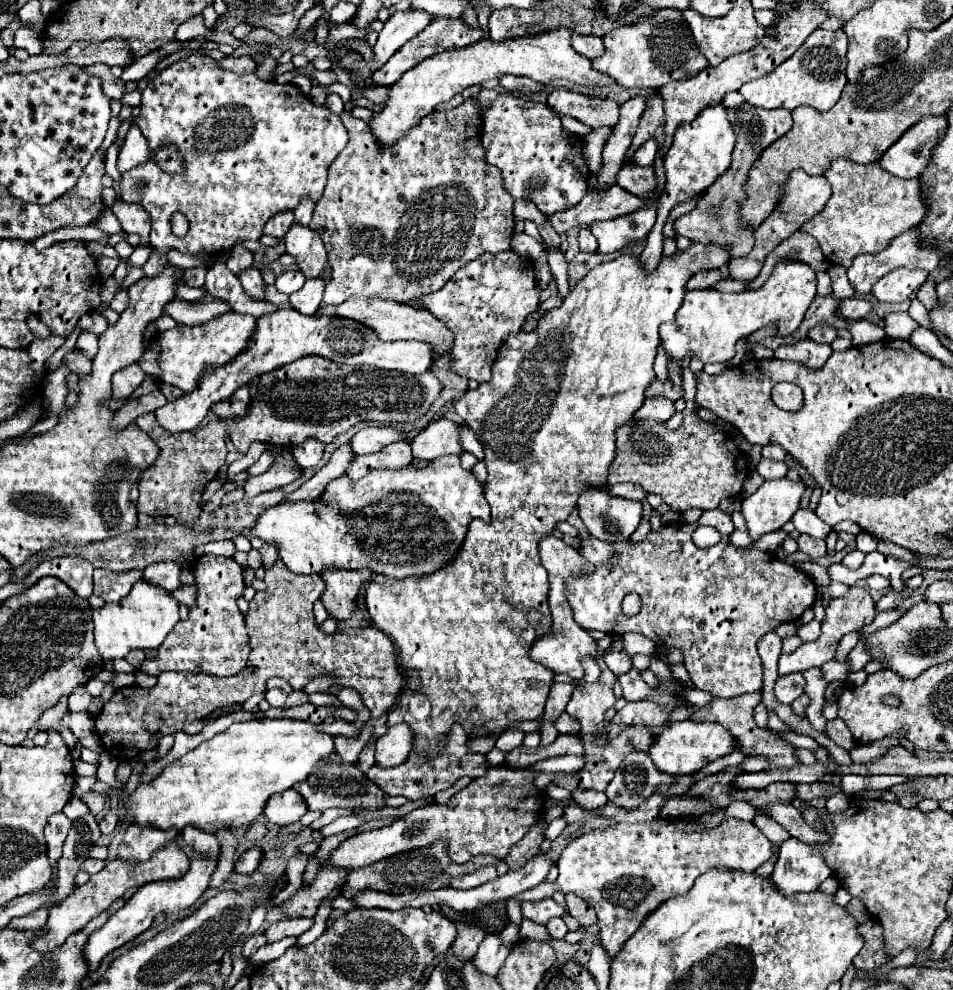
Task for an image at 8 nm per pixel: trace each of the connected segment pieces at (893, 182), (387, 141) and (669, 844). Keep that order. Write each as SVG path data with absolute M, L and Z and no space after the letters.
M839 158L825 172L825 178L833 188L833 196L829 198L825 210L817 214L817 218L805 222L801 230L819 242L831 264L849 268L855 256L885 250L895 236L915 228L925 216L919 180L903 180L893 174L885 174L877 162L861 166L849 162L847 158Z
M555 30L553 34L541 34L529 38L513 38L513 42L499 42L499 44L493 40L479 40L465 50L451 50L427 58L417 68L405 72L403 78L389 88L389 96L383 102L383 110L373 112L371 120L367 122L369 130L381 148L389 148L399 138L409 134L409 130L415 128L423 116L433 112L437 104L451 100L455 94L461 94L465 88L473 84L499 78L503 74L525 76L543 84L561 78L571 80L579 86L593 86L593 88L605 88L615 84L613 78L597 74L591 62L587 58L581 58L581 54L573 50L569 30Z
M657 818L645 824L615 824L607 830L591 830L581 838L575 838L573 842L569 842L557 862L559 871L557 880L553 884L547 882L531 890L525 890L517 894L515 900L523 904L523 902L539 902L543 898L551 898L555 892L579 894L579 898L583 898L589 906L595 908L601 946L611 958L615 958L625 946L625 942L639 930L643 920L653 910L657 910L665 900L673 896L687 894L687 890L695 884L695 880L707 870L735 868L743 872L753 872L769 858L773 858L773 844L767 840L767 836L753 822L743 822L737 818L727 818L713 830L701 830L701 826L695 820L681 820L681 818L675 818L675 820Z

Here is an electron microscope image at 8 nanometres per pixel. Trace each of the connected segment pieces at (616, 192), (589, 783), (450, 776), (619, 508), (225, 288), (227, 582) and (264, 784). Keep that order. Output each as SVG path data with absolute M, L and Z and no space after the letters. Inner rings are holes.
M611 186L607 192L597 194L595 190L587 192L587 196L573 206L573 210L565 210L561 214L549 216L549 224L557 232L567 232L577 224L593 224L597 220L613 220L625 214L631 214L645 206L645 200L629 194L621 186Z
M595 682L595 684L577 684L575 690L573 690L573 696L567 704L567 714L577 718L581 722L581 740L583 740L583 746L585 746L585 768L581 772L575 772L575 774L555 774L555 784L557 786L563 786L567 788L569 792L581 788L581 790L597 790L597 792L603 792L607 788L607 784L613 780L619 764L623 762L623 758L629 754L629 752L635 752L635 750L641 750L641 752L647 752L649 746L653 744L655 736L651 734L649 728L641 728L641 726L627 726L627 728L621 728L621 726L615 726L613 722L605 722L605 712L613 706L613 690L607 688L605 684L601 682Z
M453 726L453 734L449 736L449 746L445 746L445 754L439 754L437 758L433 758L433 762L421 762L421 758L417 758L417 754L409 754L409 758L405 760L405 764L393 768L393 770L381 770L381 766L371 766L367 776L369 780L373 780L383 792L387 792L389 796L405 796L407 800L421 800L425 796L433 796L439 790L447 790L449 786L453 786L453 782L461 776L469 776L469 778L477 778L481 774L487 772L489 762L483 754L473 754L467 748L469 738L465 738L465 730L461 730L461 726Z
M587 488L579 498L579 514L593 538L627 540L641 522L641 502L613 498L607 490Z
M217 262L209 268L205 292L211 298L225 300L231 306L231 310L239 314L251 314L255 318L261 318L277 310L277 306L273 306L271 302L253 302L253 298L245 294L239 278L233 272L229 272L229 268L223 262Z
M203 554L193 562L193 576L197 586L195 604L189 610L185 622L177 622L175 628L167 634L165 642L159 646L159 656L145 660L139 668L145 674L159 676L161 672L201 672L211 676L235 676L247 664L249 656L249 634L245 630L243 614L237 606L245 582L243 570L233 558Z
M289 718L239 722L239 724L229 726L225 732L219 732L219 734L213 736L211 740L203 742L203 744L197 746L195 750L187 752L181 760L177 760L177 762L173 762L171 766L167 766L167 768L165 768L155 780L151 780L149 784L143 784L143 782L141 782L131 796L125 796L125 800L127 800L127 816L129 816L133 822L137 822L139 826L149 826L149 824L153 824L155 828L161 828L161 830L171 828L171 826L175 826L177 830L183 830L187 824L193 824L193 826L197 826L197 828L201 828L201 830L205 830L205 832L209 832L209 834L215 834L215 832L221 830L221 828L237 828L237 826L241 826L241 824L251 824L259 814L263 814L269 796L279 794L279 792L285 792L285 790L293 788L297 782L307 780L309 774L311 774L311 770L313 770L313 766L315 766L319 760L325 760L325 758L329 758L329 756L335 754L335 752L337 752L337 750L335 750L333 736L321 732L321 730L317 728L317 724L313 724L313 722L301 722L301 720L289 720Z

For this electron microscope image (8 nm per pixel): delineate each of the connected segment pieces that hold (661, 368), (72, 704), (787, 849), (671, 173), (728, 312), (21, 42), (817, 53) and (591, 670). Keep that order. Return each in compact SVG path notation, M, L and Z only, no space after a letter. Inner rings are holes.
M659 348L657 352L659 354L655 358L655 374L657 374L657 378L661 382L667 382L669 380L669 372L667 372L667 362L665 362L665 352L663 352L663 348Z
M85 685L78 686L74 693L68 699L68 707L72 712L86 713L90 718L94 718L94 714L90 712L89 707L92 697L86 689Z
M795 838L785 840L779 846L779 858L771 872L771 882L781 894L793 896L799 892L813 892L833 874L821 858L819 846L821 844L809 846Z
M717 104L709 110L703 110L693 124L689 126L681 126L681 130L677 130L673 146L669 148L669 152L665 154L663 166L665 166L665 176L667 176L667 184L665 184L665 192L659 198L659 208L657 208L657 222L647 238L647 244L643 248L643 252L639 254L639 262L643 264L645 270L653 270L659 264L661 258L661 250L663 250L663 234L661 228L669 216L669 212L681 204L687 202L691 198L699 198L731 164L731 152L735 146L735 134L733 128L727 120L727 112L723 104Z
M781 260L777 262L765 286L759 288L757 292L737 292L737 294L725 294L715 290L687 292L681 308L677 310L675 320L665 322L659 328L661 342L665 350L671 352L681 362L685 362L689 354L701 358L703 364L728 362L735 356L735 344L741 338L757 332L759 328L769 326L771 322L777 328L777 334L781 336L793 334L799 328L807 308L815 298L815 286L817 286L815 272L807 264Z
M23 25L15 32L14 45L25 49L30 55L39 55L43 52L41 36L33 29Z
M817 28L789 60L779 64L771 74L745 82L739 92L749 104L759 108L795 110L799 106L811 106L821 112L831 110L831 106L839 100L841 90L847 84L847 46L849 42L841 28L833 32Z
M583 660L583 668L585 668L585 676L584 681L586 683L593 683L597 678L599 678L599 674L601 674L601 670L599 670L599 664L595 662L595 660Z

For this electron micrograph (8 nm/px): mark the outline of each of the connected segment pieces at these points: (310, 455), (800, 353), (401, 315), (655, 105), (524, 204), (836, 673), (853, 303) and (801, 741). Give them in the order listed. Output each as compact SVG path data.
M305 440L297 448L293 448L293 454L295 454L295 460L301 468L317 468L317 464L323 458L323 452L325 452L323 448L325 446L317 440Z
M807 338L805 342L797 342L795 346L779 346L775 350L775 358L799 362L809 370L821 370L823 364L829 360L831 352L833 350L829 344L817 344Z
M349 298L339 306L321 308L315 316L341 316L341 318L357 320L357 322L365 324L367 328L371 328L373 332L377 332L377 338L381 342L405 340L405 338L415 338L415 340L427 342L433 346L433 362L443 356L449 356L451 348L453 348L453 340L455 340L455 334L441 320L437 320L433 314L429 314L427 310L413 308L409 304L381 300L381 298Z
M651 94L647 100L649 100L649 102L647 102L643 114L641 114L637 132L635 132L633 140L631 140L631 146L629 146L627 154L625 154L625 162L627 162L627 164L633 162L633 152L635 152L645 140L653 138L653 132L655 132L655 130L661 126L661 122L663 122L663 102L661 102L659 94Z
M516 200L514 204L515 220L532 220L537 227L540 227L544 221L545 216L537 209L535 204L525 200Z
M829 660L827 664L821 666L823 670L823 678L827 682L835 682L835 680L841 680L845 682L849 678L849 662L839 662L839 660Z
M853 296L849 300L843 300L837 308L837 318L843 320L861 320L873 310L873 304L869 300L863 300L861 296Z
M789 732L789 734L781 734L785 738L789 738L791 742L797 742L797 748L805 748L805 750L811 750L815 752L819 748L819 744L811 738L811 736L803 736L803 734L795 734L795 732Z

